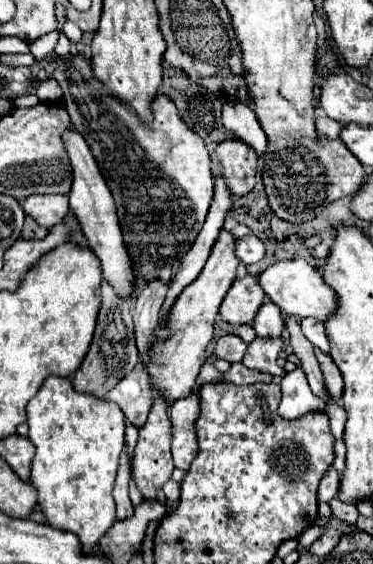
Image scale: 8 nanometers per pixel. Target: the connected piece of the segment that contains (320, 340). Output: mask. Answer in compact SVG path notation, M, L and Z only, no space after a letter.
M304 318L304 320L302 320L302 332L304 332L304 336L306 336L316 348L320 348L324 354L328 354L330 344L328 344L328 338L326 338L324 324L322 324L322 322L318 322L318 320L314 320L314 318Z

